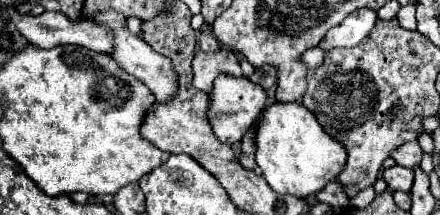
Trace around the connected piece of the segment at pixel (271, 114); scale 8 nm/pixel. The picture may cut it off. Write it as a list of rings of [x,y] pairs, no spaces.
[[[275,101],[263,107],[255,119],[255,159],[263,171],[265,181],[277,193],[289,193],[295,197],[315,195],[343,171],[347,151],[335,139],[325,135],[315,115],[303,107],[303,103]]]

